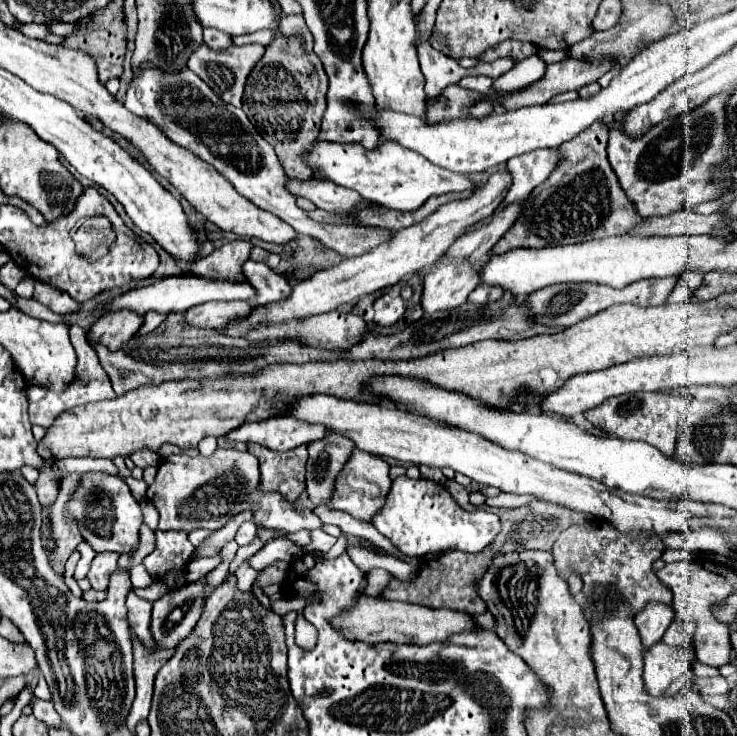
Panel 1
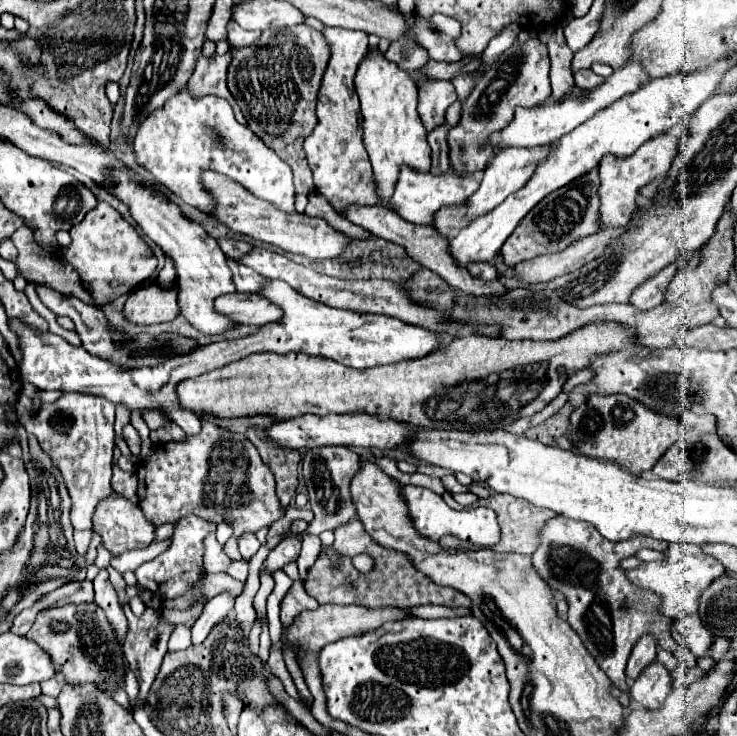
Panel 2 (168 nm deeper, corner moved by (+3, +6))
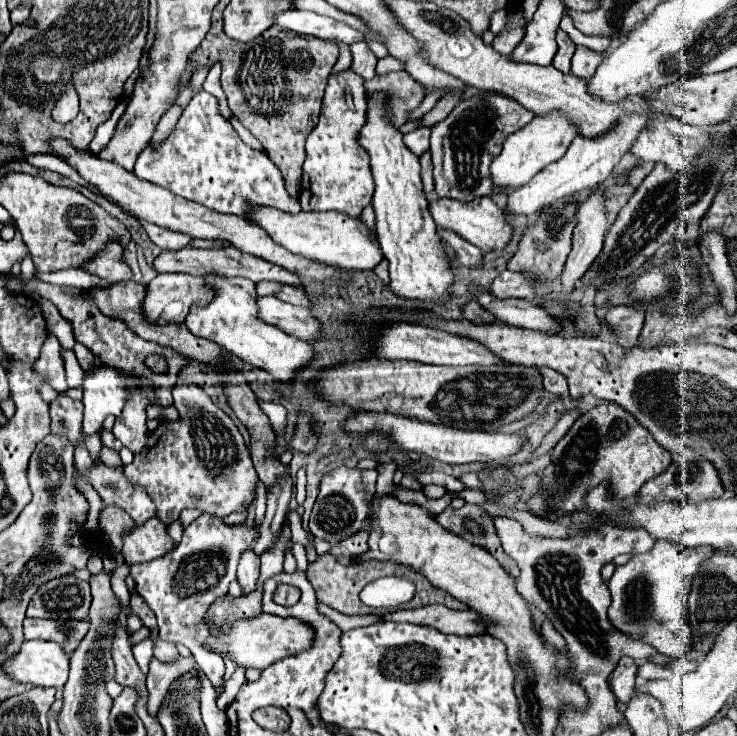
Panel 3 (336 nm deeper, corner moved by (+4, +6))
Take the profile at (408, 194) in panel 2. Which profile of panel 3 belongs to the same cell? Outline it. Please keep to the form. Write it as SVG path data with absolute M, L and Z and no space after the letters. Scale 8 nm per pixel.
M435 198L429 204L429 212L431 212L437 226L457 232L459 236L463 236L467 242L481 248L483 252L503 250L513 238L513 226L507 222L505 210L499 208L491 198L477 198L469 204L459 202L459 200L449 200L449 198L441 198L441 200Z

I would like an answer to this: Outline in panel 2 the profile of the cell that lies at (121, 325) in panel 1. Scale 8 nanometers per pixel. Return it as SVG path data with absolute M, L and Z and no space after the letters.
M152 282L146 288L138 288L124 304L124 318L132 324L160 324L174 320L180 312L176 292L176 284L172 284L172 288L160 288Z

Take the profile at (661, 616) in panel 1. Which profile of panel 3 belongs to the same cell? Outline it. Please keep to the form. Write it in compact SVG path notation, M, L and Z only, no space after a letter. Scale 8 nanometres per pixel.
M621 658L617 668L613 670L613 676L609 676L609 684L613 688L613 694L617 696L619 704L627 704L631 696L635 694L635 674L637 664L633 658Z

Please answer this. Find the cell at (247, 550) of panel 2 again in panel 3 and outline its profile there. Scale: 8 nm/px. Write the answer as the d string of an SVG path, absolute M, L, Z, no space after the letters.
M249 550L241 556L237 568L237 582L241 584L243 596L257 590L257 580L259 580L259 558L253 554L253 550Z

